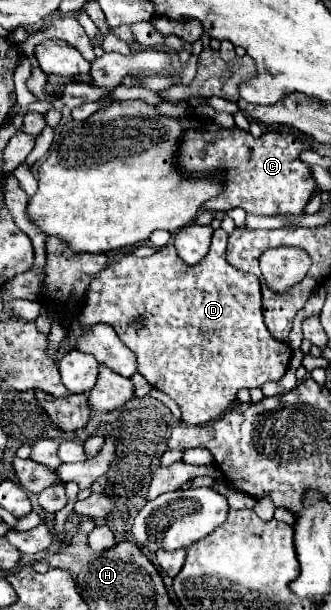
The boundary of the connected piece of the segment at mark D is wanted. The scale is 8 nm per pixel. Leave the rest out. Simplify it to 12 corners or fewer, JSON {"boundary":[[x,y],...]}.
{"boundary":[[213,234],[91,280],[71,348],[113,326],[191,426],[281,380],[259,278]]}

